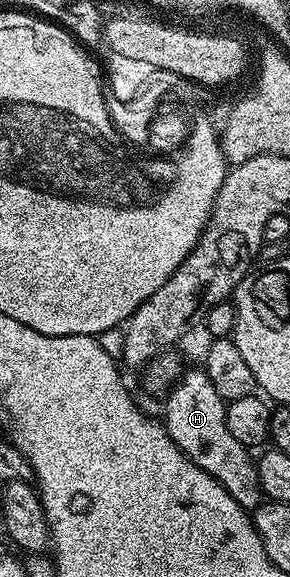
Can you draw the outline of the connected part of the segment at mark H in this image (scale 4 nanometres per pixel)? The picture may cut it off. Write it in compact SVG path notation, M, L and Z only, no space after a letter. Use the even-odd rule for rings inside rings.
M203 370L185 371L171 391L167 393L166 400L168 400L168 405L164 408L162 423L168 429L168 436L171 440L195 464L202 466L202 470L206 470L206 474L210 474L210 478L217 480L226 490L226 494L230 494L230 498L234 498L234 502L238 502L238 506L249 510L259 508L262 503L262 493L258 482L256 460L253 453L245 448L242 442L238 442L238 438L234 438L234 434L230 434L230 426L226 426L226 401L220 397L218 390L214 390L214 382L210 382L210 378Z

